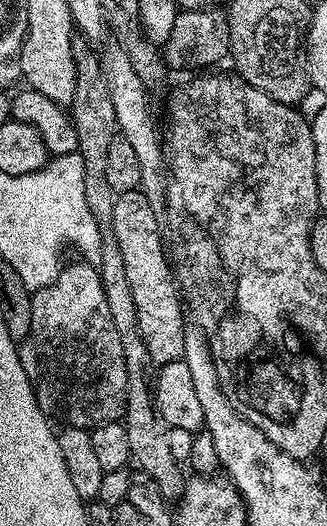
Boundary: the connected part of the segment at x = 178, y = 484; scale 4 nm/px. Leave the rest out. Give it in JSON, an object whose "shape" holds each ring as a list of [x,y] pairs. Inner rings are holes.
{"shape":[[[80,34],[73,35],[72,53],[74,54],[74,98],[70,105],[70,115],[74,134],[78,134],[76,151],[82,158],[82,166],[86,166],[86,204],[90,206],[90,214],[94,214],[96,224],[100,227],[100,258],[98,271],[102,278],[102,286],[106,290],[106,302],[110,305],[110,318],[114,318],[114,326],[122,338],[122,354],[126,358],[126,382],[128,383],[128,405],[124,408],[122,423],[130,434],[130,454],[135,467],[139,471],[150,474],[154,478],[158,490],[170,502],[179,501],[184,493],[186,483],[185,469],[181,461],[174,458],[168,441],[169,426],[156,408],[153,389],[150,387],[150,372],[153,367],[150,350],[146,350],[146,342],[142,342],[142,334],[138,330],[138,314],[134,310],[134,296],[130,294],[130,284],[126,282],[126,266],[122,263],[122,252],[118,250],[118,238],[114,238],[112,215],[114,202],[118,195],[106,182],[106,162],[110,142],[118,134],[114,102],[110,99],[110,86],[106,86],[104,71],[100,65],[101,57],[96,56],[97,50]]]}

